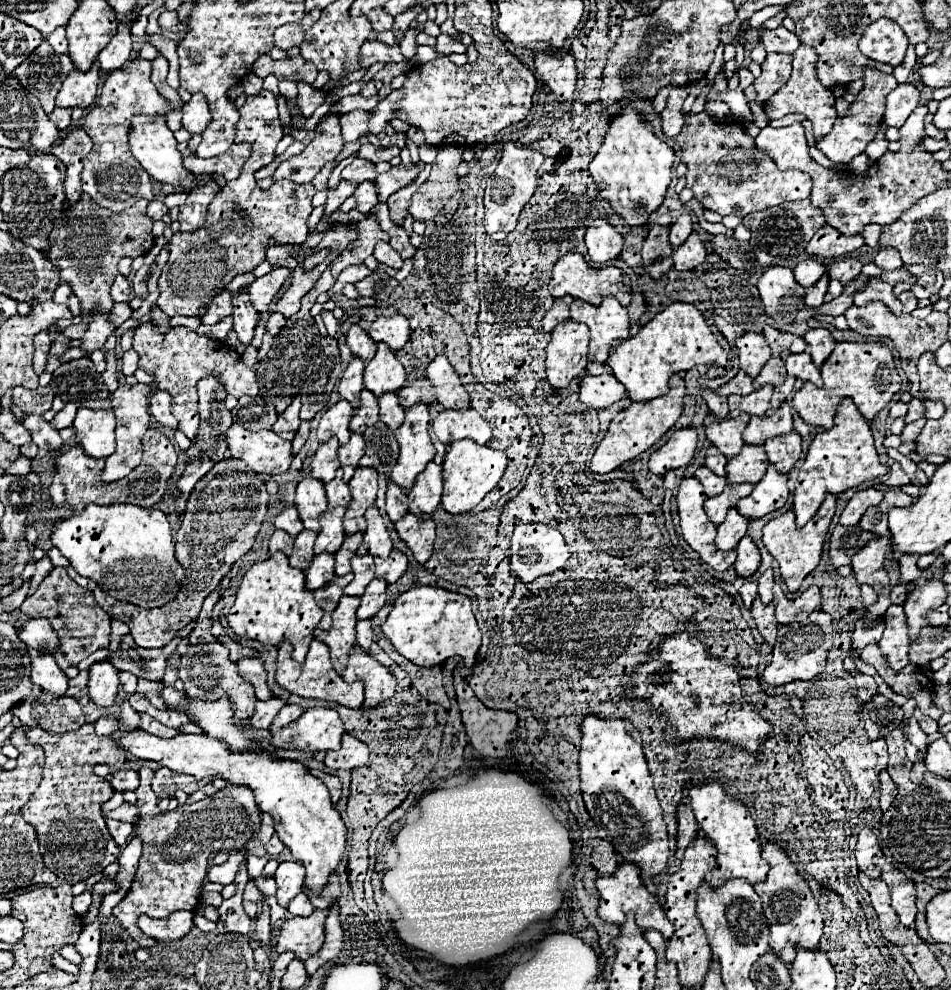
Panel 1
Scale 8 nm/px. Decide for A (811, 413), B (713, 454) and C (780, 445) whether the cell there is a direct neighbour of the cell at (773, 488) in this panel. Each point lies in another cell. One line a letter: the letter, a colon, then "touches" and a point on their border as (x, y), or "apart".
A: apart
B: apart
C: touches (778, 471)

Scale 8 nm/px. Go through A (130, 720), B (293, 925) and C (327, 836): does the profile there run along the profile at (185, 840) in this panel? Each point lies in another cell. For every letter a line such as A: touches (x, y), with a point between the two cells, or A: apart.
A: apart
B: apart
C: touches (251, 791)

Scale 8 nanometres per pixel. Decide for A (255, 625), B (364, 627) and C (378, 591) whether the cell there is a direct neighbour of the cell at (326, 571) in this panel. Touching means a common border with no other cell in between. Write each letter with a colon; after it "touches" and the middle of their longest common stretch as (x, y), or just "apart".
A: touches (304, 584)
B: apart
C: apart

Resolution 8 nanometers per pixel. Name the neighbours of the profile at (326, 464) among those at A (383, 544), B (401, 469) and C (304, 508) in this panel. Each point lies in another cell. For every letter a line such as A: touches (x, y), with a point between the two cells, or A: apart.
A: apart
B: apart
C: touches (317, 479)

